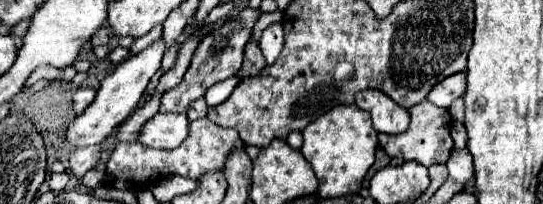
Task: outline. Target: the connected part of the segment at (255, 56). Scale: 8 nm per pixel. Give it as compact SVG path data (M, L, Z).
M251 36L247 46L245 46L245 58L243 58L243 66L237 72L237 78L251 78L251 76L259 76L261 70L265 68L265 58L259 50L259 42Z

